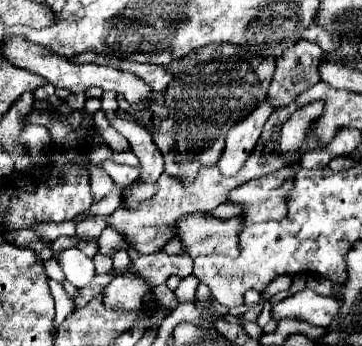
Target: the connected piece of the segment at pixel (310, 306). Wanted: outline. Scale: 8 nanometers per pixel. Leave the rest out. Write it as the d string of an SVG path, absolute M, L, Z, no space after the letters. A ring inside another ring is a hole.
M303 289L273 307L273 319L301 319L311 325L327 327L339 315L339 299L323 297L311 289Z

